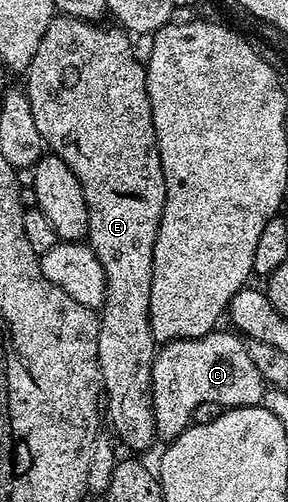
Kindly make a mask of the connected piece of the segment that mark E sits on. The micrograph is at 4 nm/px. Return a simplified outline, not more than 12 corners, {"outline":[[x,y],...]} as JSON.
{"outline":[[54,16],[24,74],[106,276],[116,440],[157,437],[165,172],[130,34]]}

